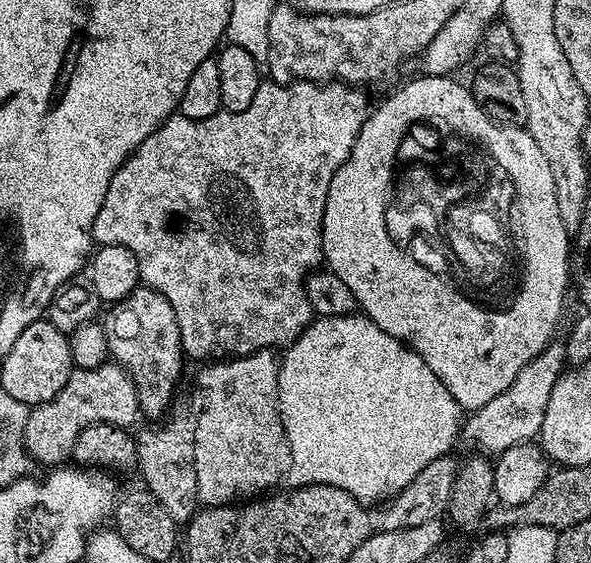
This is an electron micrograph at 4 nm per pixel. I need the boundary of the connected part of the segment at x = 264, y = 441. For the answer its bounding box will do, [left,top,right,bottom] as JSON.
[194,349,287,506]

